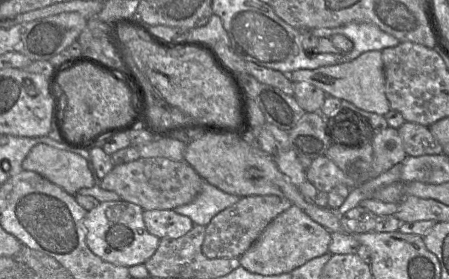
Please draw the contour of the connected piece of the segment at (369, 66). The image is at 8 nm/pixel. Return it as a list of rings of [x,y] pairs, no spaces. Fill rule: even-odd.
[[[381,51],[364,52],[356,59],[341,64],[322,66],[312,70],[299,69],[283,74],[293,83],[307,82],[323,90],[327,96],[346,100],[364,111],[384,116],[391,110],[384,90],[385,77]]]

